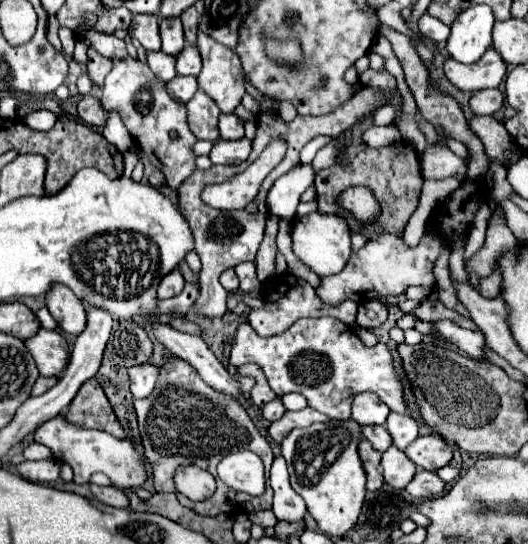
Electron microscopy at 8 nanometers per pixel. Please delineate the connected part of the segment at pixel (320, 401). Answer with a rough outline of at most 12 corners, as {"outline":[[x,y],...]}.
{"outline":[[332,316],[272,338],[240,324],[230,366],[258,364],[278,396],[350,418],[374,392],[410,414],[388,346]]}

